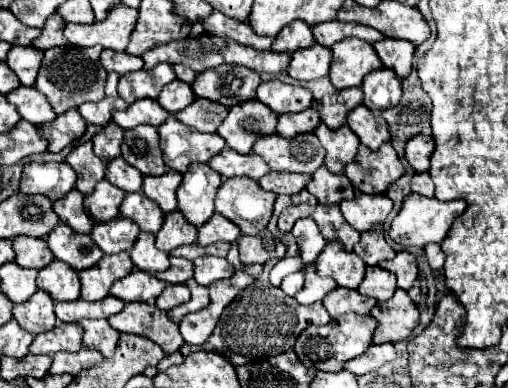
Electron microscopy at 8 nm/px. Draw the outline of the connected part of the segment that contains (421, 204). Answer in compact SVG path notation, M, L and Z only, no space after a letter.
M409 193L403 199L403 207L397 213L397 217L391 221L391 229L389 229L389 237L403 245L403 247L425 247L427 243L441 243L447 235L447 231L451 229L453 221L465 211L465 201L463 199L455 199L455 201L439 201L439 199L427 199L419 193Z

